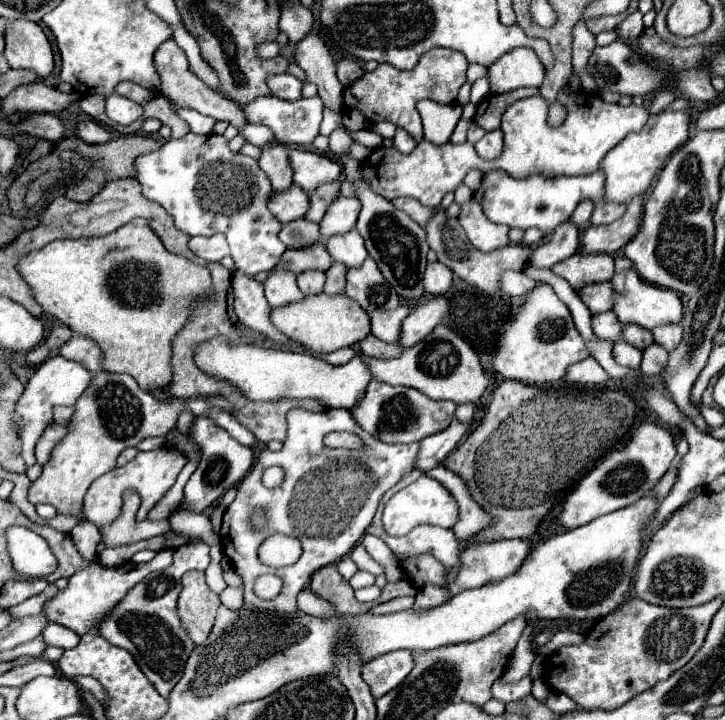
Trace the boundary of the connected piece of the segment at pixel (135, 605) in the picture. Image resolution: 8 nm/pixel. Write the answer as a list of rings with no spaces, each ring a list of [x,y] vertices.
[[[189,543],[177,547],[173,551],[173,563],[163,571],[151,573],[139,585],[127,591],[127,595],[113,607],[111,615],[107,615],[107,619],[103,619],[103,623],[99,623],[97,627],[101,637],[133,655],[141,671],[165,699],[169,699],[171,689],[181,679],[185,661],[195,647],[189,635],[181,631],[181,623],[177,617],[177,597],[181,591],[181,577],[193,569],[205,571],[207,565],[209,565],[209,547],[205,543],[197,545]]]

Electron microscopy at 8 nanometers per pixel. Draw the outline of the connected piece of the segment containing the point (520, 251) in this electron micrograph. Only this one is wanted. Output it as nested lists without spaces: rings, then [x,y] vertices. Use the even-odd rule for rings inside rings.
[[[439,209],[433,217],[431,217],[431,223],[425,227],[427,231],[427,243],[429,247],[437,253],[437,261],[441,261],[443,265],[451,267],[451,271],[455,275],[459,275],[465,283],[481,289],[481,291],[495,291],[497,285],[499,285],[499,275],[503,269],[515,269],[519,271],[521,267],[527,265],[529,261],[529,253],[531,249],[525,247],[525,245],[507,245],[507,247],[501,247],[501,249],[495,249],[491,253],[483,253],[483,251],[477,251],[465,237],[465,231],[463,227],[459,225],[457,219],[453,217],[447,217],[447,213],[443,209]]]

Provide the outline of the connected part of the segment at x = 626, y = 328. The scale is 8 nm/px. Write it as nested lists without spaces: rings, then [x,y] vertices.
[[[635,323],[631,325],[623,325],[623,335],[621,335],[623,341],[635,345],[637,349],[645,349],[649,343],[653,343],[653,335],[651,331],[643,329],[643,327],[635,327]]]

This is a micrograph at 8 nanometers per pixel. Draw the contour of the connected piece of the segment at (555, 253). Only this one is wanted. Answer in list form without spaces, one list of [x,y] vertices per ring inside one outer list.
[[[561,223],[537,249],[531,253],[531,265],[533,267],[553,267],[555,263],[567,259],[573,255],[579,247],[579,229],[571,223]]]

